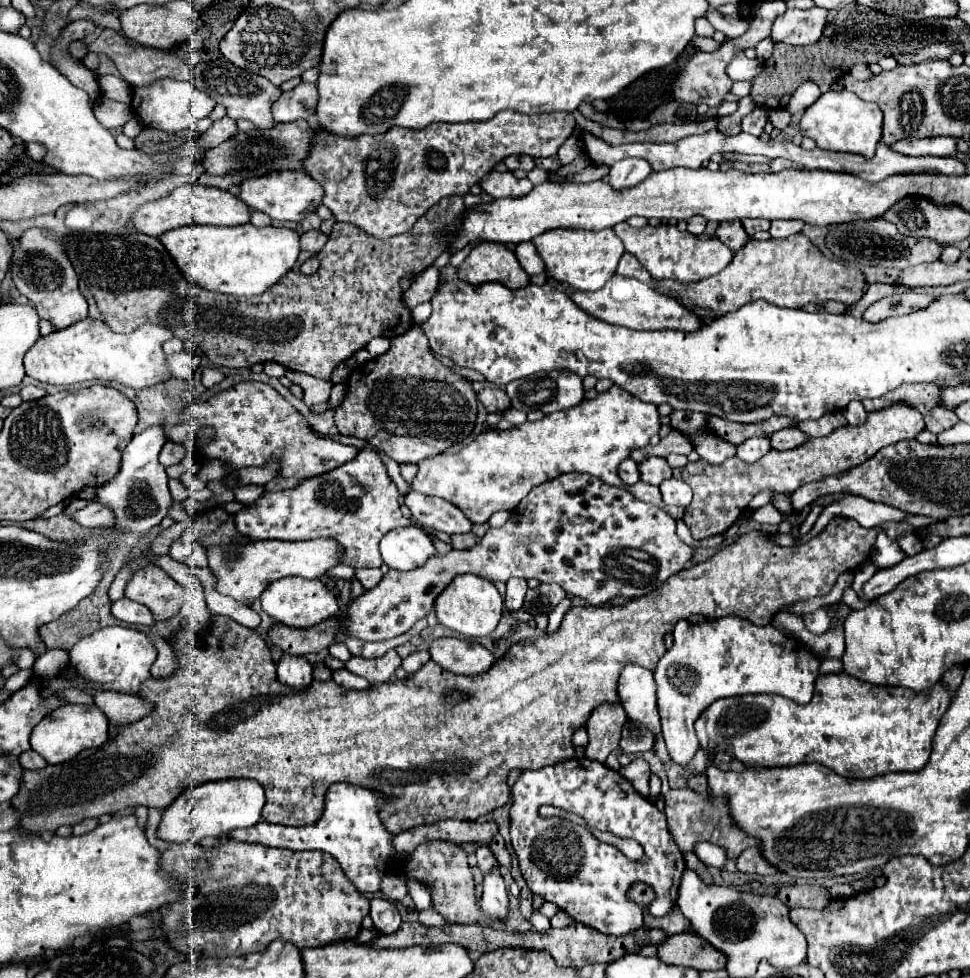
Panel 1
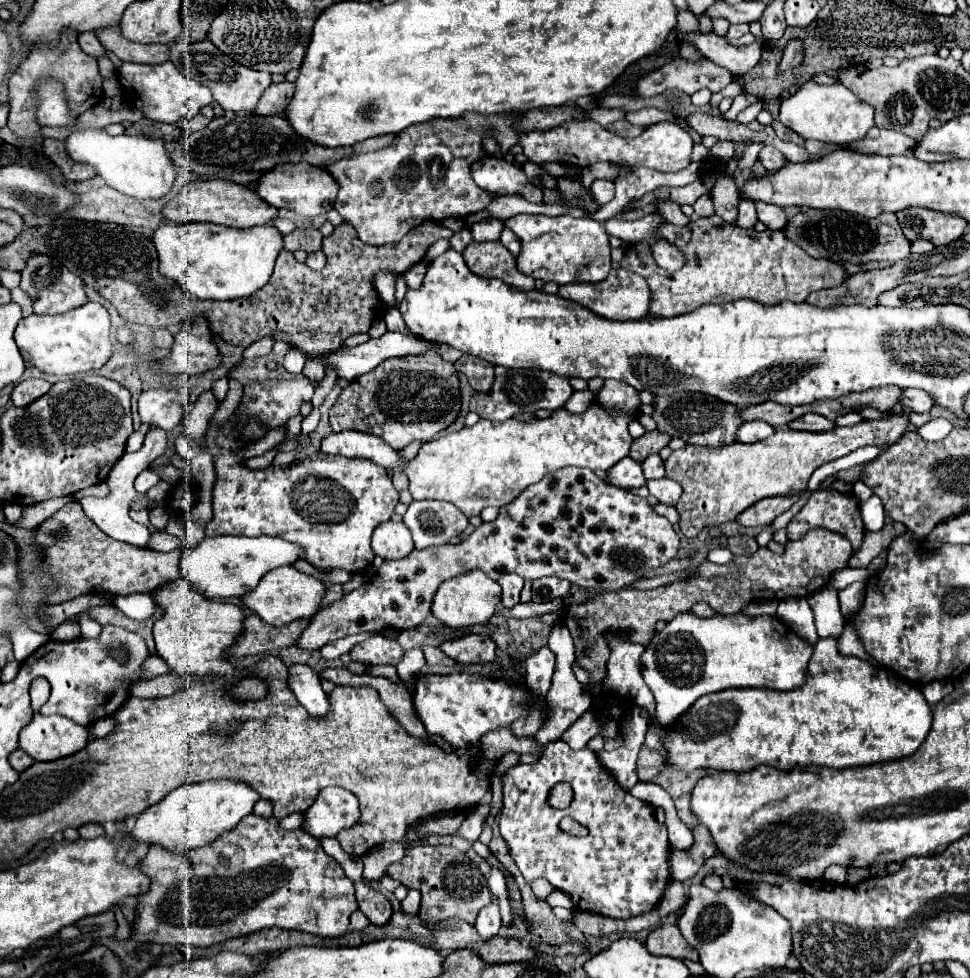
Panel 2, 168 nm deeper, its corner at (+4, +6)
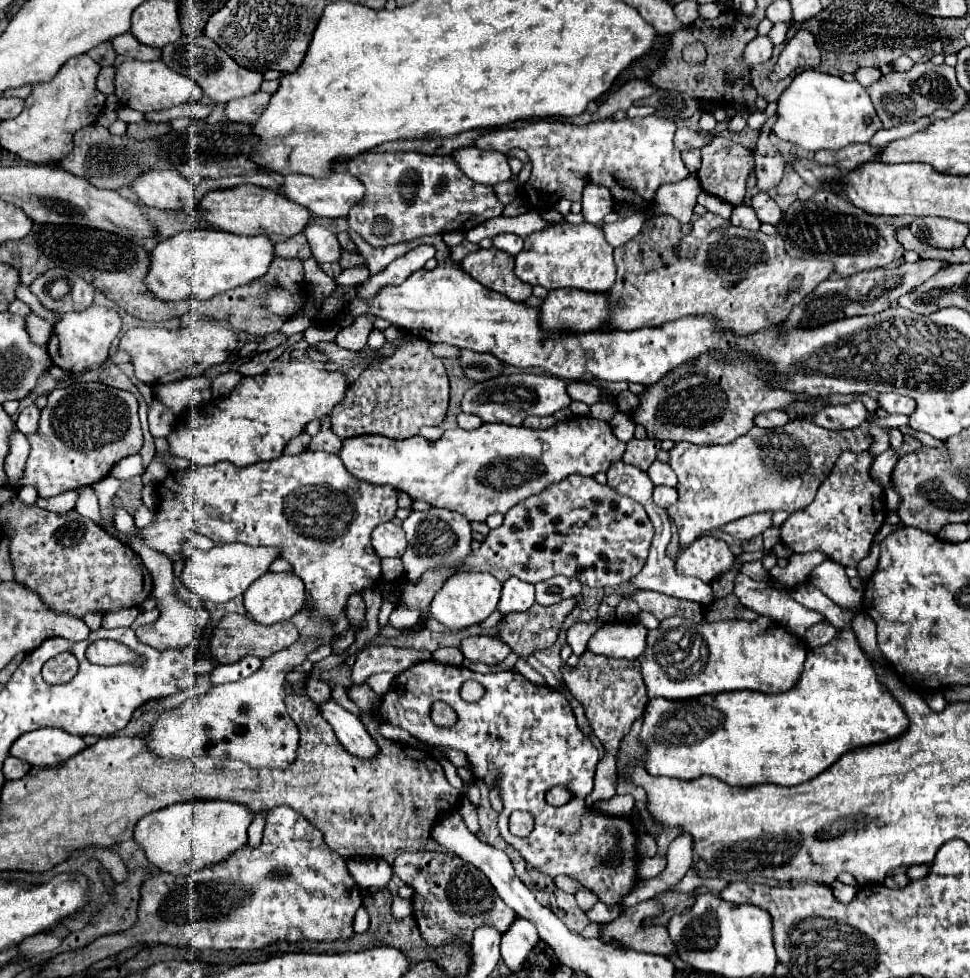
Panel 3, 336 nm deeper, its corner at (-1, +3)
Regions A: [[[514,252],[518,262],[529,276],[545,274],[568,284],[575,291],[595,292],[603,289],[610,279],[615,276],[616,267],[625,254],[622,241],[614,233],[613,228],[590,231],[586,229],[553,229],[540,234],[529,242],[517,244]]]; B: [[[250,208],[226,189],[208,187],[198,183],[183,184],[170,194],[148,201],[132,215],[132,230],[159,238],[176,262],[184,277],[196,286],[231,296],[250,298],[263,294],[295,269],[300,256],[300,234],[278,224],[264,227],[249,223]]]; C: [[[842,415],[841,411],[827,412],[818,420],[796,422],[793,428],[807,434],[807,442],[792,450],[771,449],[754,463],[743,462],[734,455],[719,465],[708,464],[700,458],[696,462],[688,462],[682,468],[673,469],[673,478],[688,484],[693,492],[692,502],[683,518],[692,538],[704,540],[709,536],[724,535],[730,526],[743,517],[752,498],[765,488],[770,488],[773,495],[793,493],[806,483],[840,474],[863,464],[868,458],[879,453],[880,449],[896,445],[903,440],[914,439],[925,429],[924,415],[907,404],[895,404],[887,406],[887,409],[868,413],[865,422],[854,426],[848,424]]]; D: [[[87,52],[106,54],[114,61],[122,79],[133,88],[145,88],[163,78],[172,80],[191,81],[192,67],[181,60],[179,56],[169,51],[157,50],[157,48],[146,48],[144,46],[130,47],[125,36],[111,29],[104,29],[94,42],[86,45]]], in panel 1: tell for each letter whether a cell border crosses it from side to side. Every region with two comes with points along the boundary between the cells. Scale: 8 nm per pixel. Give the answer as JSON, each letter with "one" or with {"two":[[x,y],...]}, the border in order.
{"A":{"two":[[531,240],[537,254],[545,267]]},"B":{"two":[[248,223],[236,225],[181,225],[164,231],[159,237]]},"C":{"two":[[847,424],[836,427],[830,433],[820,437],[809,439]]},"D":"one"}

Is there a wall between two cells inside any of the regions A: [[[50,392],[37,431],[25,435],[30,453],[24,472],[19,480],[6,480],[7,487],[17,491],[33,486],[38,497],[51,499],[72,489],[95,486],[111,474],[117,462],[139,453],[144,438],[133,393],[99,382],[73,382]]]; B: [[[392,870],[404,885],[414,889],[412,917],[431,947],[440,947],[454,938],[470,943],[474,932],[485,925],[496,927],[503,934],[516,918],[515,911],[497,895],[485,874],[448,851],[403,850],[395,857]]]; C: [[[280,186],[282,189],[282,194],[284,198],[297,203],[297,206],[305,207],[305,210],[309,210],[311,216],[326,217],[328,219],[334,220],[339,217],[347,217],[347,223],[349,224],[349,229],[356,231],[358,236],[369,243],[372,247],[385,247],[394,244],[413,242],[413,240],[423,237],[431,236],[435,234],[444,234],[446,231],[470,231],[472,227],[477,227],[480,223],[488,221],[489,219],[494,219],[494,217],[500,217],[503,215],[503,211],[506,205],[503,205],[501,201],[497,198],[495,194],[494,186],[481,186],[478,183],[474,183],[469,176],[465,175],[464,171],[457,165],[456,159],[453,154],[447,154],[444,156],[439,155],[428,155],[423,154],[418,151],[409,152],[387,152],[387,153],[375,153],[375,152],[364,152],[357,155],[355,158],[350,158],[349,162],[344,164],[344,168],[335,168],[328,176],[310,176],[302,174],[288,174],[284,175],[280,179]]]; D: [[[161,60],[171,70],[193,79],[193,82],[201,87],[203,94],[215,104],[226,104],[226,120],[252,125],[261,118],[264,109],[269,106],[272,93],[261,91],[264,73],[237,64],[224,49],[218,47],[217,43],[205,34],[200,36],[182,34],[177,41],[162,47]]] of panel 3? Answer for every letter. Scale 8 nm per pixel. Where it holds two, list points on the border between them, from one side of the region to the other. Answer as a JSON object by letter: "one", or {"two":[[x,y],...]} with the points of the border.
{"A":"one","B":"one","C":{"two":[[343,168],[354,175],[364,187],[363,195],[348,210],[346,216]]},"D":{"two":[[260,90],[244,97],[234,98],[225,103]]}}

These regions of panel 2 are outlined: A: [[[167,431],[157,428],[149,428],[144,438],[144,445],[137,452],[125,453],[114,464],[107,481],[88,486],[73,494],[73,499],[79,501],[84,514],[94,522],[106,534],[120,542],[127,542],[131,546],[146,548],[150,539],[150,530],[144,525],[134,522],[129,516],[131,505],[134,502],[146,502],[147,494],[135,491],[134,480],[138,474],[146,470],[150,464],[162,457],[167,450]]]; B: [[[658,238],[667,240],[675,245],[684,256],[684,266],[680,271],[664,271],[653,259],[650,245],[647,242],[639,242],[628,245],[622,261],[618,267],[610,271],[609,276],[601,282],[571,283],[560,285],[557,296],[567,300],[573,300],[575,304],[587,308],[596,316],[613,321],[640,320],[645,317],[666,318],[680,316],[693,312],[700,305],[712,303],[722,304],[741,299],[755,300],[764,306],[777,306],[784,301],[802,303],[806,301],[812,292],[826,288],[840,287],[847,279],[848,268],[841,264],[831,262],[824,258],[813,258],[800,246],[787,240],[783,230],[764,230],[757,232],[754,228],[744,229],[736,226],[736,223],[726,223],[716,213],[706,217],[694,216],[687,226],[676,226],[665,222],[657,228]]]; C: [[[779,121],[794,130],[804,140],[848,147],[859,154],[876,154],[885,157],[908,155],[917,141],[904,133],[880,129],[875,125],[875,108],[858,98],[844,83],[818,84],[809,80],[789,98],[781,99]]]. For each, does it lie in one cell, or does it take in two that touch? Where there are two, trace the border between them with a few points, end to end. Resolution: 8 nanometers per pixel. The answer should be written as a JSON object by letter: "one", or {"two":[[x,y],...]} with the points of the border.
{"A":{"two":[[107,481],[106,483],[109,488],[107,495],[103,497],[85,496],[79,501]]},"B":{"two":[[618,267],[633,271],[645,280],[650,294],[649,316]]},"C":{"two":[[874,124],[862,138],[856,139],[849,146]]}}

